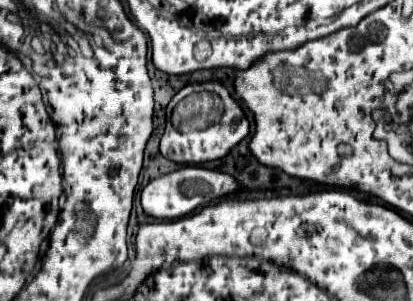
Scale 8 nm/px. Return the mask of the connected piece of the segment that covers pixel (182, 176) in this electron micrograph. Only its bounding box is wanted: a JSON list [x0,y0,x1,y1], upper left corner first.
[142,167,238,219]

